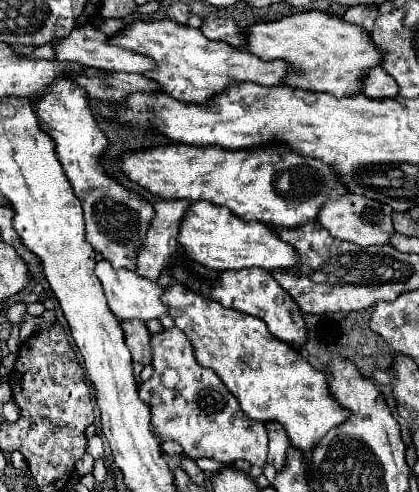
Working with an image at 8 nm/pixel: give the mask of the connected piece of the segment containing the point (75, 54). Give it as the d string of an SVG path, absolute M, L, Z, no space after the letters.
M90 23L76 27L66 39L54 39L52 47L56 51L56 61L68 61L68 63L84 65L84 67L100 67L106 71L124 71L124 73L138 73L138 75L144 75L146 71L154 69L154 63L150 63L148 57L134 53L130 49L110 45L106 35L100 29L94 29Z

